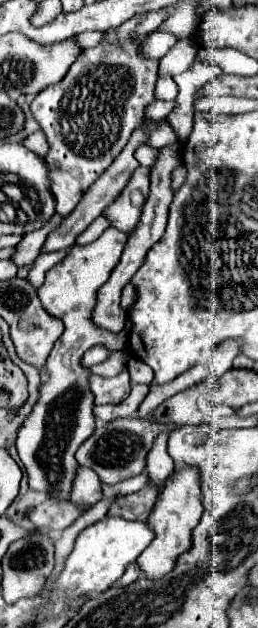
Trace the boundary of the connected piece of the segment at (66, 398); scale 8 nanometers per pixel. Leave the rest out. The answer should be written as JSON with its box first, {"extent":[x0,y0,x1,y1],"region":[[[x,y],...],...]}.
{"extent":[16,228,128,490],"region":[[[108,228],[102,236],[86,246],[74,244],[66,258],[52,266],[46,272],[46,280],[40,286],[40,300],[44,310],[64,322],[64,334],[56,340],[48,362],[46,362],[46,380],[40,384],[38,400],[32,408],[32,414],[24,420],[16,448],[20,460],[26,464],[28,480],[32,490],[42,490],[50,482],[72,482],[76,476],[76,450],[78,446],[94,432],[94,394],[88,386],[90,372],[82,366],[82,356],[88,348],[96,344],[106,344],[109,350],[120,351],[127,345],[128,334],[118,334],[98,328],[92,322],[92,308],[96,304],[96,290],[110,278],[112,268],[118,264],[120,254],[126,246],[128,236],[116,228]]]}

